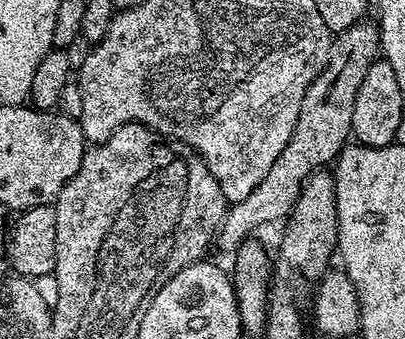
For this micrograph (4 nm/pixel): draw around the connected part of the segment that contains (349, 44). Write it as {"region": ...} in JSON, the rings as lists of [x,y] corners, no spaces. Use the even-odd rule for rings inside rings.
{"region":[[[357,23],[332,39],[329,58],[321,74],[317,74],[309,90],[305,90],[305,98],[301,98],[301,114],[297,114],[293,138],[285,150],[281,150],[281,158],[269,166],[269,174],[261,178],[249,198],[241,198],[228,207],[217,233],[217,248],[219,244],[221,251],[234,253],[252,234],[258,233],[255,231],[262,224],[271,224],[274,220],[286,221],[306,180],[324,166],[330,165],[343,151],[351,136],[353,102],[357,102],[361,78],[381,52],[379,29],[374,23],[367,23]]]}

